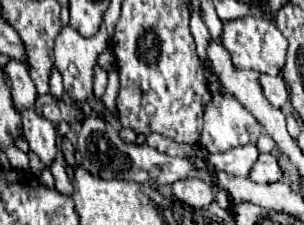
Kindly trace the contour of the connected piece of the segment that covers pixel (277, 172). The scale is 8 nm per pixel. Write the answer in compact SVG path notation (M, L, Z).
M263 153L259 155L259 159L255 161L249 179L255 183L273 183L279 181L283 177L283 171L277 165L277 159L271 153Z

